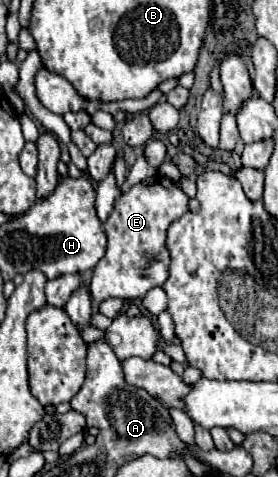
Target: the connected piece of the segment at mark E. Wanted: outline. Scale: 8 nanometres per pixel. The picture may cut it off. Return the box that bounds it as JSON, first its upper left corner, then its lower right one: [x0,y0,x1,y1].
[89,174,189,306]

